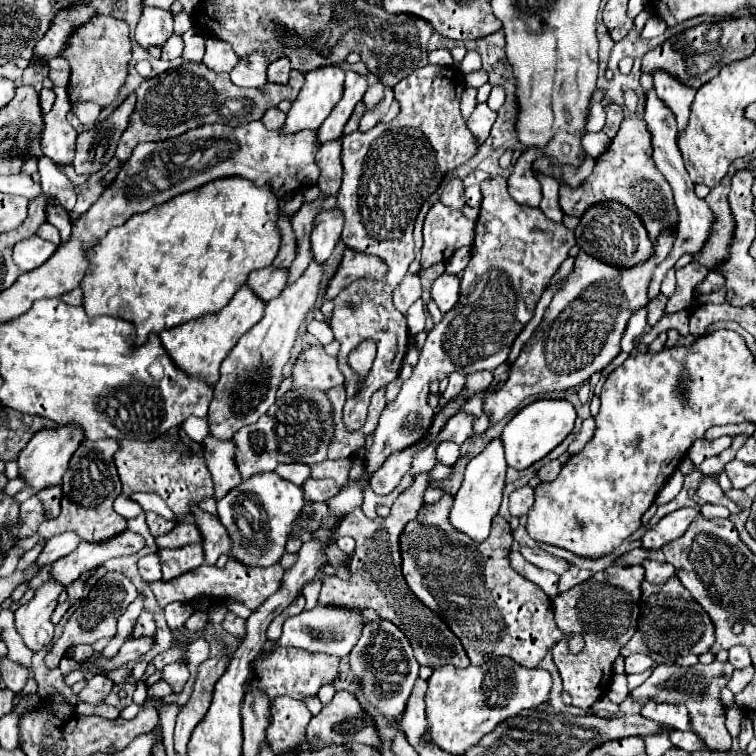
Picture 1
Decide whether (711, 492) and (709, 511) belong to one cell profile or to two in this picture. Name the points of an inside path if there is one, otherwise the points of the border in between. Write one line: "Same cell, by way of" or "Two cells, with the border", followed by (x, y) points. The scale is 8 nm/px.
Two cells, with the border (707, 503), (725, 506), (727, 507), (727, 509), (729, 509), (731, 514)

